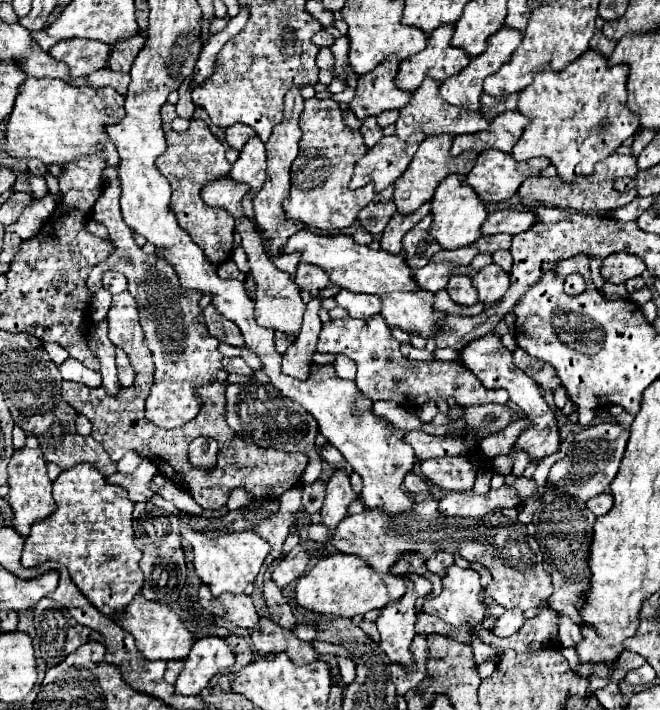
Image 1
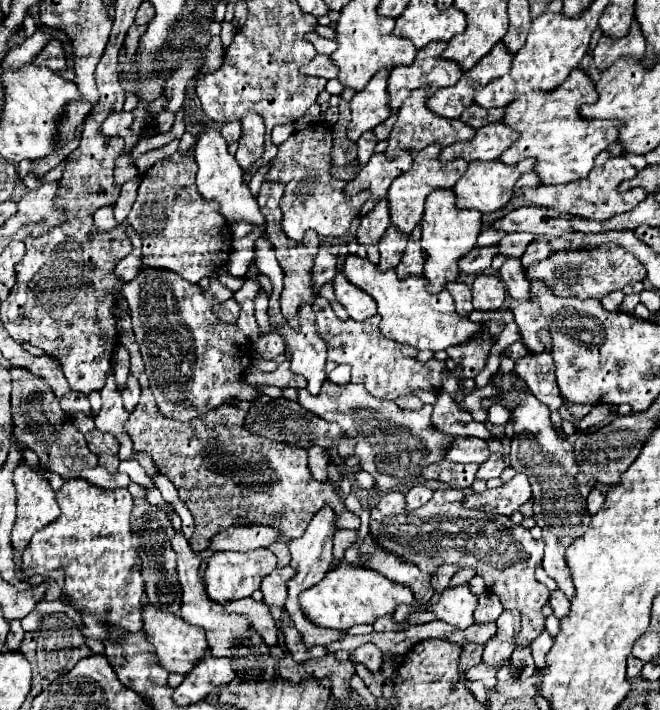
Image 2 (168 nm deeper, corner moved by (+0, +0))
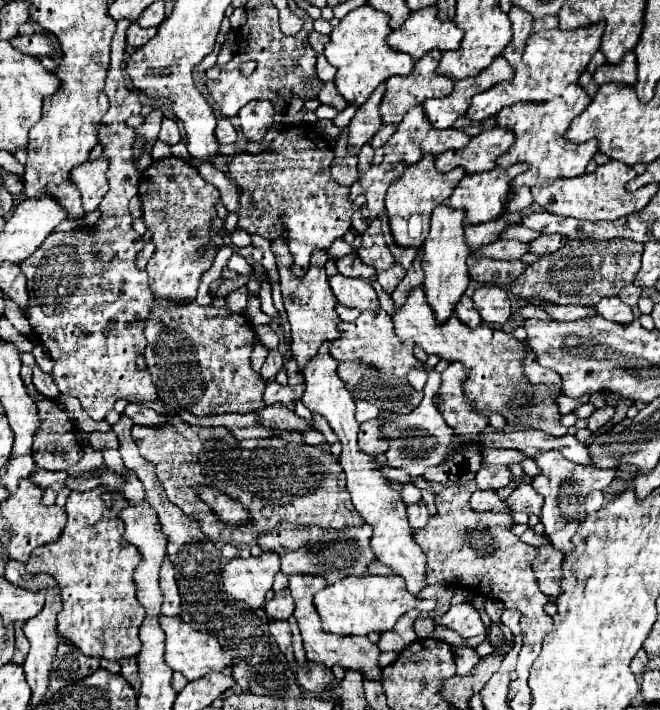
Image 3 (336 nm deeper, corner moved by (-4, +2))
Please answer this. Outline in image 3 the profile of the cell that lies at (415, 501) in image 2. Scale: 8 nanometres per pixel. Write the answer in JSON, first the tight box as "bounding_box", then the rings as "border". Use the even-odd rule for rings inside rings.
{"bounding_box":[408,502,428,530],"border":[[[418,502],[418,504],[410,504],[408,506],[408,518],[410,518],[410,528],[414,530],[420,530],[428,524],[428,510],[426,510],[426,504],[424,502]]]}

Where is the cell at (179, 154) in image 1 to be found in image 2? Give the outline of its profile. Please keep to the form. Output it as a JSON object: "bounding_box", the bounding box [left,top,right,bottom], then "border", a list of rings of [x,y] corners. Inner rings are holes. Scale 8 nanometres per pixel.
{"bounding_box":[126,148,232,284],"border":[[[190,148],[186,154],[174,152],[168,158],[158,160],[142,178],[138,188],[138,198],[126,218],[126,222],[138,232],[142,238],[142,264],[152,268],[168,268],[174,270],[184,280],[196,284],[204,276],[212,276],[220,268],[226,266],[230,250],[232,250],[232,232],[224,216],[218,212],[216,202],[200,200],[200,194],[196,190],[196,162],[194,162],[194,150]]]}

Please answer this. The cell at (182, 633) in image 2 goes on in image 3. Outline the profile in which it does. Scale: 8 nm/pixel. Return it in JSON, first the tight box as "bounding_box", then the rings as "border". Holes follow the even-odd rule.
{"bounding_box":[160,618,234,680],"border":[[[160,618],[162,630],[166,632],[166,662],[174,672],[184,674],[188,680],[198,680],[210,672],[228,672],[228,668],[234,664],[232,656],[228,656],[220,642],[206,634],[206,632],[196,632],[190,628],[190,624],[182,622],[180,618]]]}

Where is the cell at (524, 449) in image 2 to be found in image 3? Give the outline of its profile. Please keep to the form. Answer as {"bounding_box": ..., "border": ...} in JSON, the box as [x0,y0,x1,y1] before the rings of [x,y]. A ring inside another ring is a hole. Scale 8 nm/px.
{"bounding_box":[532,450,616,554],"border":[[[550,450],[534,456],[538,468],[542,470],[540,476],[532,480],[532,486],[536,492],[544,496],[544,506],[540,514],[540,522],[544,524],[546,536],[550,538],[552,546],[562,550],[562,554],[568,554],[572,550],[572,536],[576,534],[580,522],[586,516],[584,500],[592,490],[604,490],[616,480],[616,470],[600,470],[594,466],[580,466],[570,460],[566,460],[560,452]]]}

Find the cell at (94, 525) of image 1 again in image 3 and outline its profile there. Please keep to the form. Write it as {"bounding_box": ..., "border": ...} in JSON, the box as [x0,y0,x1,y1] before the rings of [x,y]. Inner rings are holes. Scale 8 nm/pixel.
{"bounding_box":[26,486,144,662],"border":[[[104,486],[82,494],[72,492],[66,502],[68,524],[60,540],[36,548],[26,570],[56,578],[64,604],[64,610],[58,614],[58,634],[62,638],[80,648],[84,656],[120,662],[134,658],[142,648],[138,628],[144,620],[144,608],[136,602],[136,584],[132,582],[132,570],[140,562],[140,554],[122,538],[125,525],[120,512],[124,508],[124,496],[114,498],[114,506],[108,508],[102,494],[106,494]]]}

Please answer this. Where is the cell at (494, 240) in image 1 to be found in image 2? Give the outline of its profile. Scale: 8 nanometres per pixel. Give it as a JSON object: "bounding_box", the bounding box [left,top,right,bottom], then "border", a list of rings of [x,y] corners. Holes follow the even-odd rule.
{"bounding_box":[498,234,536,258],"border":[[[506,234],[500,242],[498,242],[498,252],[504,254],[504,256],[516,256],[520,258],[524,248],[536,240],[536,236],[528,236],[528,234]]]}

